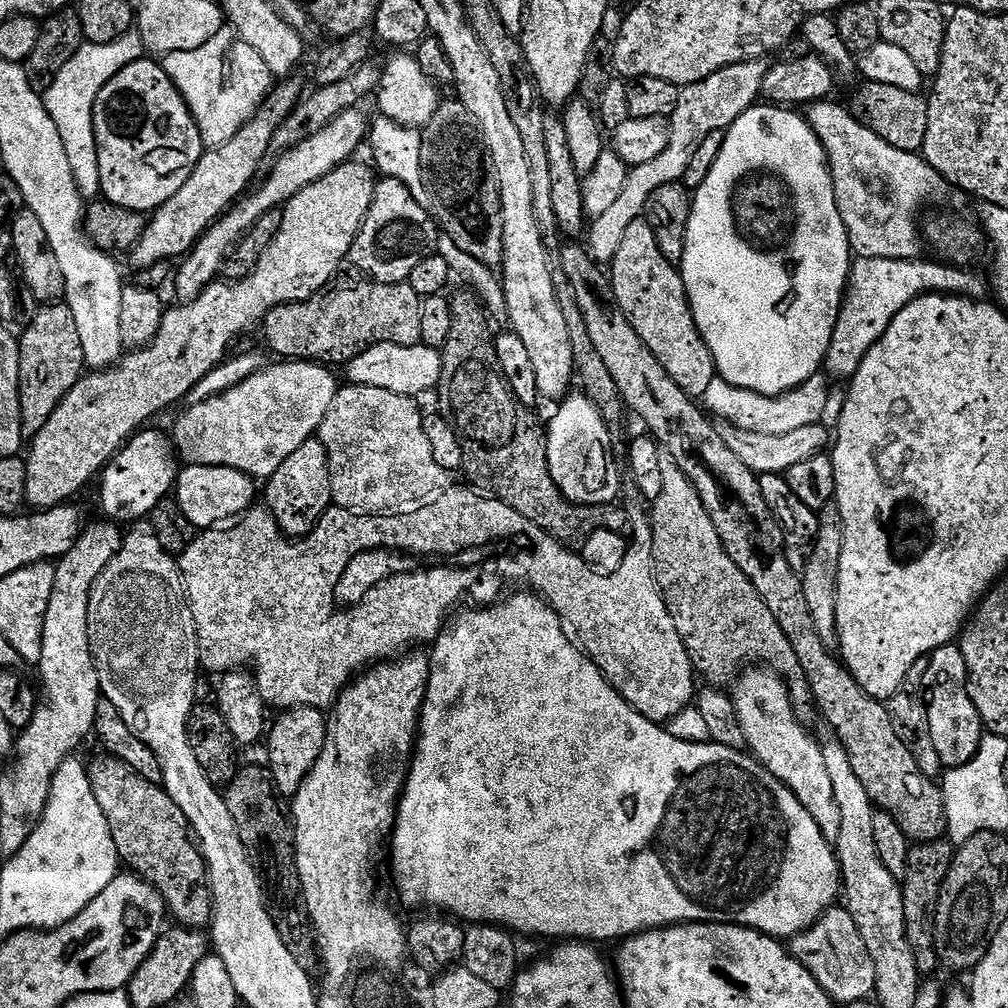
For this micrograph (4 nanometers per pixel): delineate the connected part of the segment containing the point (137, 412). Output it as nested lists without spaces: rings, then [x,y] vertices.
[[[356,163],[339,164],[333,172],[318,178],[318,182],[306,186],[283,205],[282,226],[247,280],[233,280],[223,282],[224,284],[213,282],[193,300],[181,303],[181,308],[169,307],[162,318],[158,334],[150,344],[129,351],[110,368],[92,370],[80,377],[74,390],[70,390],[70,394],[62,398],[58,410],[50,414],[50,422],[46,422],[46,426],[42,426],[42,430],[31,437],[30,447],[27,449],[29,452],[26,452],[26,501],[29,505],[33,504],[33,509],[47,510],[69,503],[73,499],[71,496],[78,495],[92,479],[93,483],[103,473],[111,464],[113,456],[147,425],[144,423],[151,416],[166,411],[179,400],[183,401],[190,390],[198,386],[198,382],[202,382],[206,374],[210,374],[210,370],[223,364],[229,355],[228,347],[243,332],[250,331],[255,324],[256,327],[263,325],[268,312],[275,307],[311,298],[337,276],[344,264],[343,260],[349,259],[360,227],[368,217],[378,183],[377,173],[371,167],[368,169],[366,165]]]

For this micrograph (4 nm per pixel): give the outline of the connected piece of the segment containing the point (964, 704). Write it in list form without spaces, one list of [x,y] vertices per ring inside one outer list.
[[[956,642],[942,645],[931,653],[927,661],[929,670],[936,675],[936,685],[933,686],[932,693],[926,696],[932,752],[948,770],[973,760],[980,749],[981,740],[986,735],[986,725],[980,715],[977,701],[974,696],[972,701],[972,696],[964,685],[969,683],[970,669],[965,649],[960,649],[958,645]]]

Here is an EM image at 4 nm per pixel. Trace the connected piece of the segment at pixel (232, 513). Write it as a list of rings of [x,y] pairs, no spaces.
[[[189,464],[176,477],[174,499],[197,530],[212,530],[225,522],[235,521],[257,503],[256,484],[253,477],[233,468]]]

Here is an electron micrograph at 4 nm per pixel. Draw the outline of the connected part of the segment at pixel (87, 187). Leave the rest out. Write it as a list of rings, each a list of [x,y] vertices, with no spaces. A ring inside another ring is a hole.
[[[138,30],[127,32],[114,43],[84,43],[81,48],[62,66],[62,70],[51,77],[48,92],[43,93],[44,105],[62,134],[62,146],[66,146],[66,158],[70,158],[70,170],[80,195],[96,198],[101,195],[98,174],[98,150],[94,134],[93,108],[98,94],[110,82],[110,78],[120,73],[126,66],[145,57],[146,49]]]

